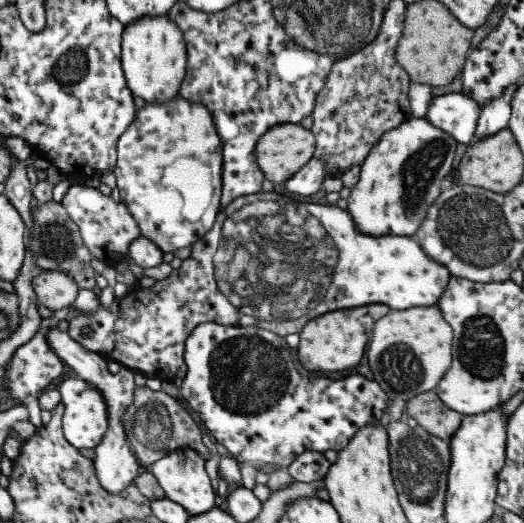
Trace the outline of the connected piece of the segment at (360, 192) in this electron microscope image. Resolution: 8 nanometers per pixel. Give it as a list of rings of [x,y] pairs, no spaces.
[[[411,116],[396,128],[381,134],[381,138],[361,162],[359,178],[354,186],[351,186],[346,198],[346,210],[352,217],[356,230],[370,236],[412,236],[417,231],[419,222],[426,216],[427,208],[444,187],[444,179],[451,170],[457,143],[450,134],[432,126],[425,117]]]

